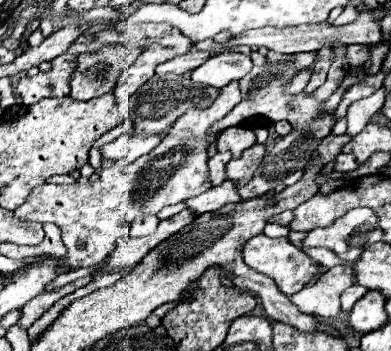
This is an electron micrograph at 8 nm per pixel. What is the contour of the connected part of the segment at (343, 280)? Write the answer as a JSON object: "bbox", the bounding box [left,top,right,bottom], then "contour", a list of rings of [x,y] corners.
{"bbox":[290,266,354,320],"contour":[[[334,266],[334,268],[326,270],[314,284],[308,284],[300,292],[292,294],[290,302],[296,304],[300,312],[306,312],[310,316],[328,320],[328,318],[334,318],[334,316],[340,314],[340,294],[346,288],[350,288],[352,284],[354,284],[354,272],[352,272],[352,268],[350,266]]]}

